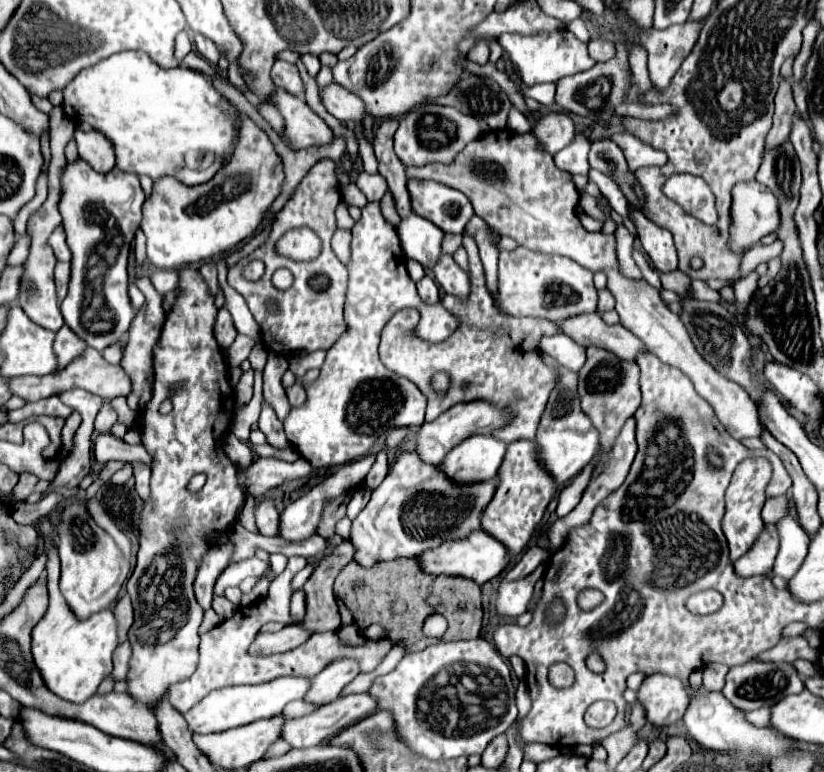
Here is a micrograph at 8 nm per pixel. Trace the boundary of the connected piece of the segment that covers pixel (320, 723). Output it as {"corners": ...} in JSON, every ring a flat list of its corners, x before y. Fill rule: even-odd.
{"corners":[[358,693,358,695,346,695,346,697,338,697,336,701,320,707,318,711,300,717,300,719,290,719,286,721,286,741,294,747,294,749,306,749,306,747,314,747,320,743,330,741,330,737,334,739,338,733,342,733,346,727,350,727,352,723,368,717,370,713,376,711,376,701,368,695,368,693]]}

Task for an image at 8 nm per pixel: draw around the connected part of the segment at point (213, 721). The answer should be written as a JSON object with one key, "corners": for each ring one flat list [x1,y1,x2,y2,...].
{"corners":[[278,677,274,681,260,685,232,685,232,687,214,689,198,705,194,705,194,709,190,709,184,717,190,725,190,731,220,733,232,727,248,725,256,719,268,719,280,715,290,701,306,697,310,685,312,685,312,677]]}

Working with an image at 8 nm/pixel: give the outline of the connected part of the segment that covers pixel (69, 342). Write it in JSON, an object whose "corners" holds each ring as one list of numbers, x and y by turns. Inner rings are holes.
{"corners":[[67,325,56,332,54,351,58,353,60,369,62,369,62,365,68,365,74,357,78,357,78,353,82,353,82,347,86,347,86,343,82,343,82,339,78,335,74,335]]}

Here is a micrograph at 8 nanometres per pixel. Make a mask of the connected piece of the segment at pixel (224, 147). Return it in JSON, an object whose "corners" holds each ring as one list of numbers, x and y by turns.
{"corners":[[138,51,114,53,94,67,78,73,78,77,64,89,62,107,70,119,90,123,112,143,116,151,116,167,120,171,134,173,138,177,148,175,152,181,168,175,190,187,208,183,210,177,214,177,224,163,230,161,242,123,238,115,240,111,214,89,212,81,204,73,184,65,162,69,154,65,146,53]]}

